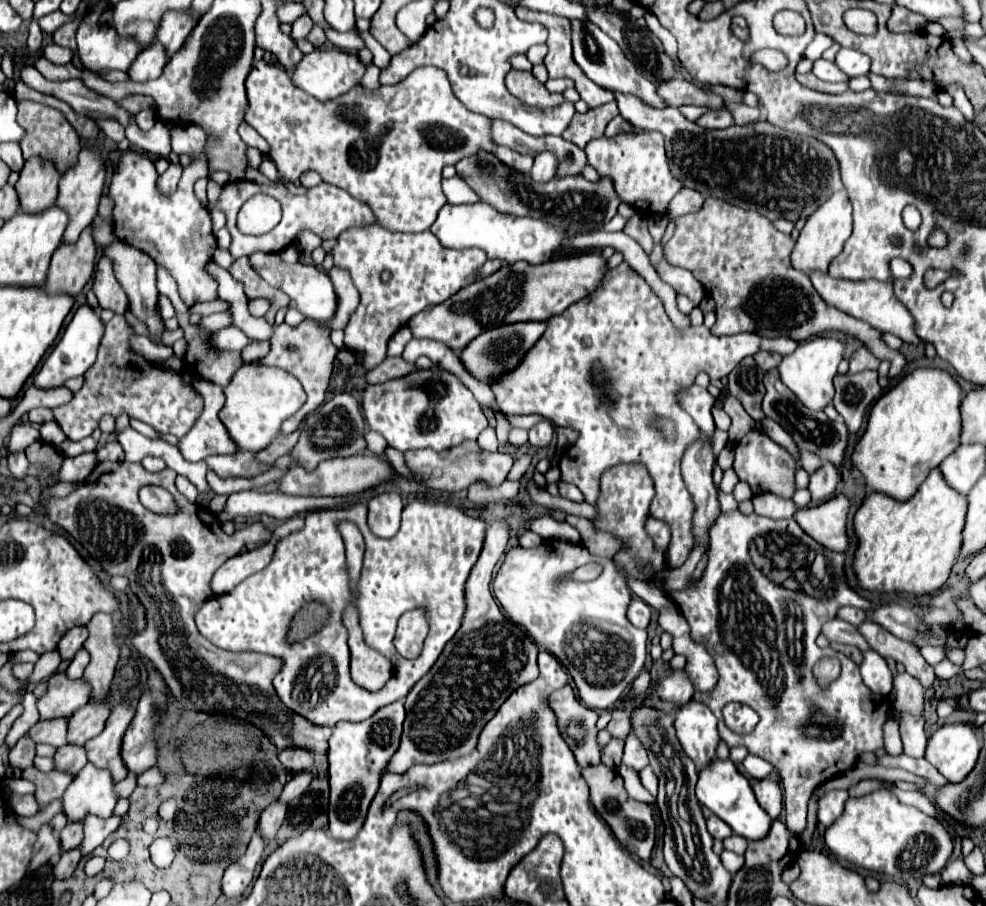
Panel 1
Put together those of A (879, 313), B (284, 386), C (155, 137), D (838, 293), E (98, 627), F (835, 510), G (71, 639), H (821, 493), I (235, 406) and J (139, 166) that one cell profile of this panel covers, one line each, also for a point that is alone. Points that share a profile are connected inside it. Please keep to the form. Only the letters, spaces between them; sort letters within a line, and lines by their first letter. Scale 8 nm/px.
A D
B I
C
E
F
G
H
J

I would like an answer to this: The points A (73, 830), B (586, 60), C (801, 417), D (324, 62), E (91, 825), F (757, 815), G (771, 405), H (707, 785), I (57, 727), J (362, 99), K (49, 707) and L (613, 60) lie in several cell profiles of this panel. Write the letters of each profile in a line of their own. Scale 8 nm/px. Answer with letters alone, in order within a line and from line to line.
A
B L
C G
D
E
F H
I
J
K

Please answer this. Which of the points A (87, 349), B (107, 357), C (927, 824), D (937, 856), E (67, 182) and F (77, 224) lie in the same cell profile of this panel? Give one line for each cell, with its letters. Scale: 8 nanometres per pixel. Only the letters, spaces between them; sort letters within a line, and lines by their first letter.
A
B
C D
E F

